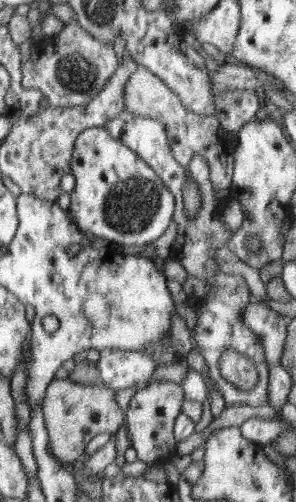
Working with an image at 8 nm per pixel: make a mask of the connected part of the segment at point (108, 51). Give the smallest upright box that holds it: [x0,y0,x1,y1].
[21,20,116,108]

